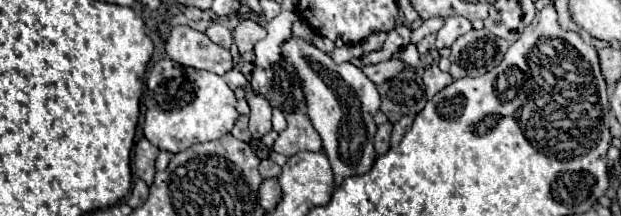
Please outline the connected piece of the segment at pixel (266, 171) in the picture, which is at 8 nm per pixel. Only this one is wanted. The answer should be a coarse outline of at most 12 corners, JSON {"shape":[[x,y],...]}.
{"shape":[[261,159],[259,173],[263,179],[279,177],[281,167],[273,159]]}

